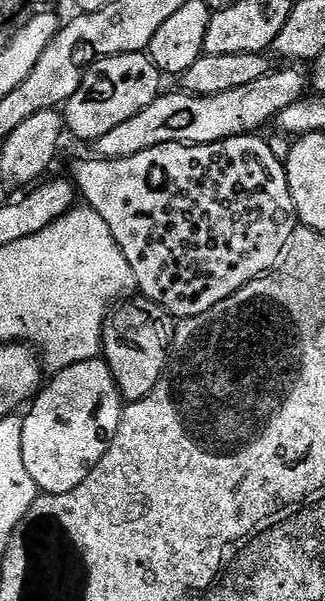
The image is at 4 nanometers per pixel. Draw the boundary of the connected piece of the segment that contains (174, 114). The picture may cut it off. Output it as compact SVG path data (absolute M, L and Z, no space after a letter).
M286 66L283 72L271 70L264 78L256 78L256 82L248 82L248 86L236 86L236 90L224 90L224 94L215 96L193 96L185 90L167 91L160 94L152 102L152 106L144 106L136 118L128 118L128 122L120 122L113 130L108 130L96 142L97 155L107 160L132 158L132 154L140 154L140 150L152 150L152 146L161 144L211 144L224 138L245 136L257 133L266 123L277 121L278 115L288 110L296 101L303 99L308 92L308 76L305 71L297 72L297 67Z

